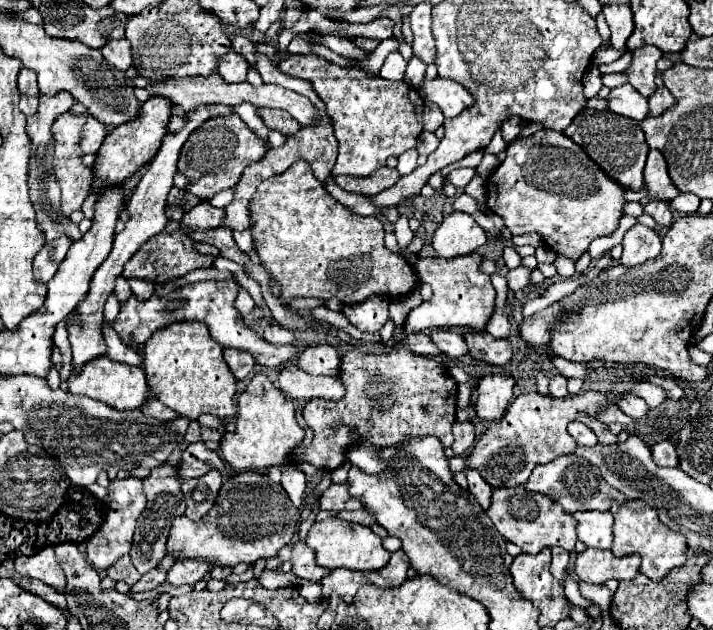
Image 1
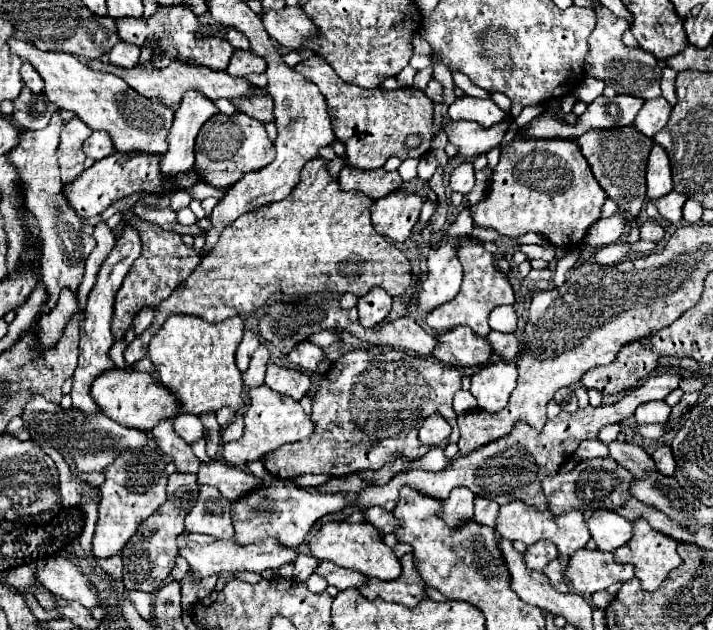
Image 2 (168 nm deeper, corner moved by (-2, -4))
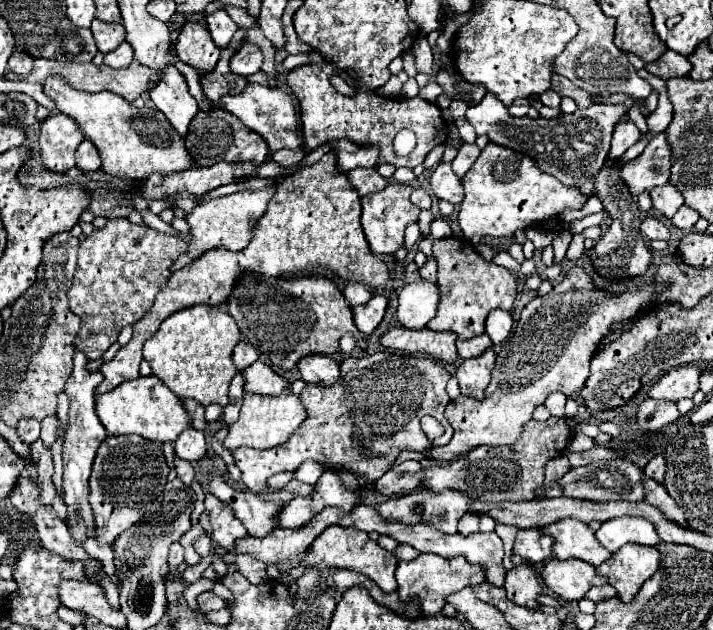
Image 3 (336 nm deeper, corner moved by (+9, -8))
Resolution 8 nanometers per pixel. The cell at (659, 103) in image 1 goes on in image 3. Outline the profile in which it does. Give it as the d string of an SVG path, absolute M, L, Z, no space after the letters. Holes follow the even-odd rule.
M620 122L614 128L612 134L612 148L610 148L610 158L618 158L622 156L632 144L636 144L640 140L640 132L632 122Z

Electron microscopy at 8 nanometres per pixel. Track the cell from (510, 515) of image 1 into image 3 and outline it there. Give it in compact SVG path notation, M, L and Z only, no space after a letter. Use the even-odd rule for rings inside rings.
M560 520L560 524L550 524L544 532L556 540L552 550L560 560L578 558L592 566L600 566L612 556L612 552L598 542L594 530L580 520Z

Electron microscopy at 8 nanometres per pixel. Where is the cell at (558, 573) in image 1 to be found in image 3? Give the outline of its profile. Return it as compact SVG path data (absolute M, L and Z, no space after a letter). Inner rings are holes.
M516 566L516 570L508 572L504 590L518 606L524 606L530 610L536 610L540 606L536 602L536 596L542 592L542 586L532 566Z

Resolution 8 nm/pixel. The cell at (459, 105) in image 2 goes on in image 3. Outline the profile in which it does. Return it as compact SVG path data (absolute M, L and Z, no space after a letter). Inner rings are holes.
M488 92L478 106L470 106L466 120L474 126L476 134L490 136L490 142L512 148L530 156L538 168L554 178L558 178L568 188L578 188L584 196L594 196L594 178L604 166L604 160L610 150L610 138L614 126L626 114L624 106L614 104L594 104L586 110L576 110L574 114L560 114L558 118L514 118L508 114L508 108Z

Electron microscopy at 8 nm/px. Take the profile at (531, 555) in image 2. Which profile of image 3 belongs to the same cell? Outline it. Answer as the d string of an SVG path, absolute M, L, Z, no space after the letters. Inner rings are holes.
M540 528L520 530L516 534L514 554L526 558L530 564L546 562L552 558L552 544L554 544L554 538L544 534Z

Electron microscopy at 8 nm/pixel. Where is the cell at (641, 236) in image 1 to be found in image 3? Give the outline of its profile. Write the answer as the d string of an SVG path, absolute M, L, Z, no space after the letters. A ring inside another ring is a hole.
M644 218L642 220L642 234L648 238L648 240L668 240L670 238L670 230L666 224L662 224L658 218Z

